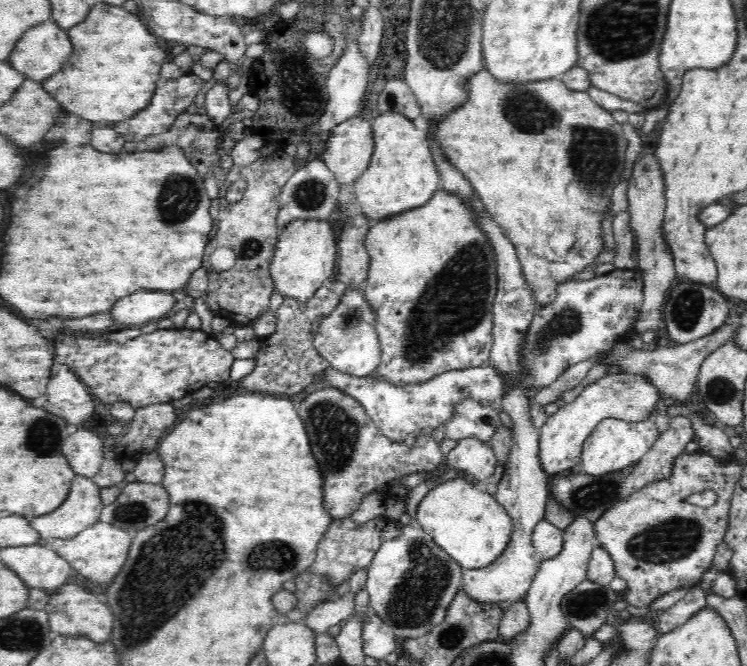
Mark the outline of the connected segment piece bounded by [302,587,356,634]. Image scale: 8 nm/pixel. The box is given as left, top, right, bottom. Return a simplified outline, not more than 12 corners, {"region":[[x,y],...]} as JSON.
{"region":[[354,592],[319,603],[302,622],[326,630],[356,612]]}

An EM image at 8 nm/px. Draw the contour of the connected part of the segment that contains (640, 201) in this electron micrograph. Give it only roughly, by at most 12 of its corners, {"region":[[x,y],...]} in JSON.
{"region":[[656,155],[626,186],[643,305],[630,335],[661,324],[675,277],[662,229],[665,182]]}

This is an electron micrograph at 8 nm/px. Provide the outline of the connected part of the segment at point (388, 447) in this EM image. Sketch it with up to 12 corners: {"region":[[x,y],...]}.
{"region":[[336,388],[295,409],[324,470],[324,506],[366,494],[445,458],[429,431],[394,441]]}

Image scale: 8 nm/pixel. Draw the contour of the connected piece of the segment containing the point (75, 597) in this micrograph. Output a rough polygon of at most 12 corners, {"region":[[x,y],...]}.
{"region":[[66,582],[44,611],[54,634],[110,640],[112,612]]}

